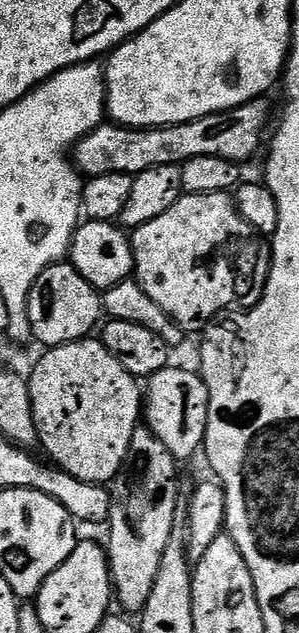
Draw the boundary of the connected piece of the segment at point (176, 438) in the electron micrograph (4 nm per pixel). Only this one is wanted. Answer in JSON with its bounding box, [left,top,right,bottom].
[143,366,209,462]

